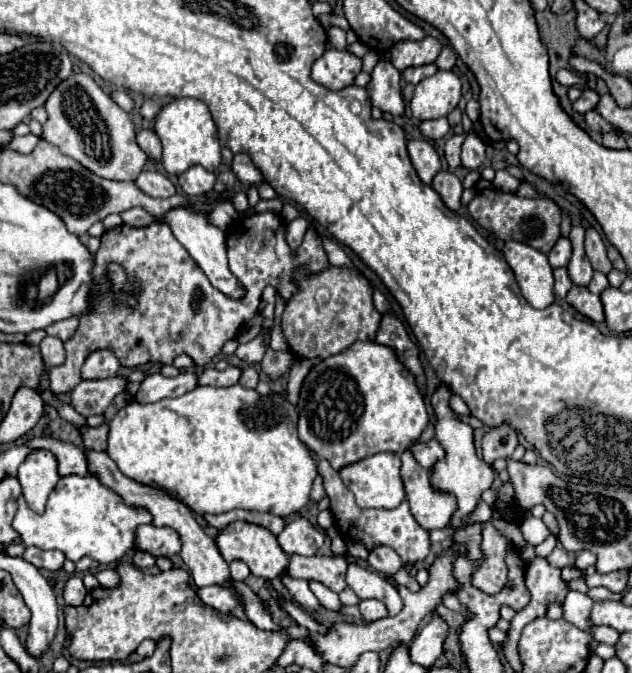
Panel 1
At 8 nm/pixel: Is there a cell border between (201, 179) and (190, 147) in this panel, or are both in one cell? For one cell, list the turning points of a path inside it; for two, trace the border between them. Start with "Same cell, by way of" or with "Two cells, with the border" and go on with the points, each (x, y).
Two cells, with the border (175, 178), (195, 165), (204, 167), (208, 172), (216, 173)

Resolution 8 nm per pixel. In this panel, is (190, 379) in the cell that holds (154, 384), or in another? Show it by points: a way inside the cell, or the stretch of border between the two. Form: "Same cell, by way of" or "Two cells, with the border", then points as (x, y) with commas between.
Same cell, by way of (172, 383)

